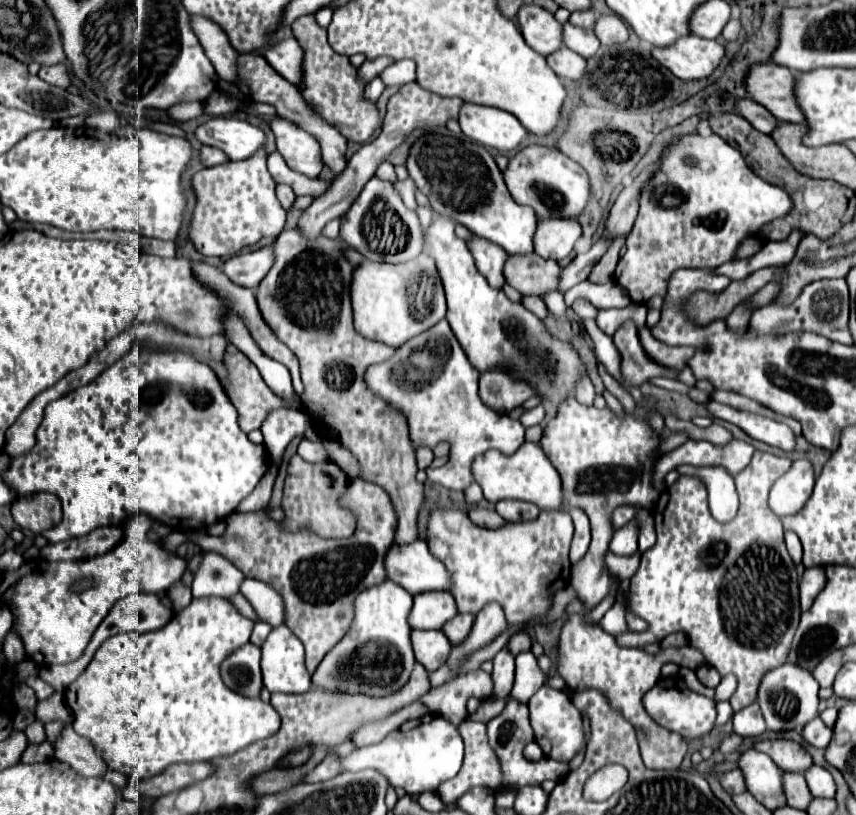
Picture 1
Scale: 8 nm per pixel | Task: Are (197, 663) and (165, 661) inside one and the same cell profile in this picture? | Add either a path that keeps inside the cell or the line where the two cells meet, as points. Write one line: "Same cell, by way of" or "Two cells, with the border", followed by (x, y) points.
Same cell, by way of (185, 660)

